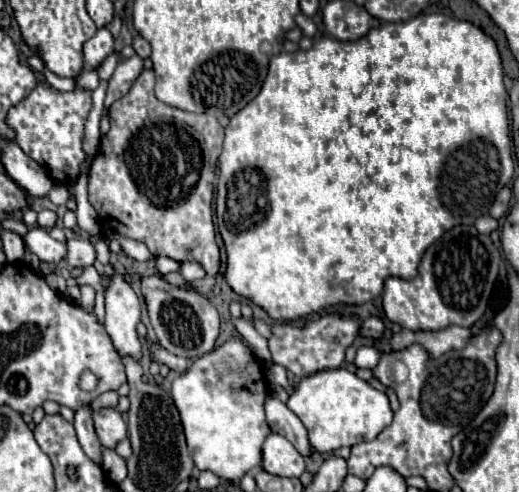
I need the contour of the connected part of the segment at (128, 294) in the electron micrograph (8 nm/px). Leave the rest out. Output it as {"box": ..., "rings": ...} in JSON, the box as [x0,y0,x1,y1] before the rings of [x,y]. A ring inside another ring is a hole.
{"box":[104,273,142,359],"rings":[[[120,273],[108,275],[108,287],[104,293],[106,301],[106,321],[104,327],[120,355],[132,355],[140,359],[140,341],[136,335],[136,325],[140,321],[142,303],[130,283]]]}

